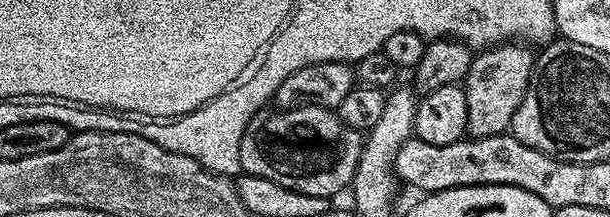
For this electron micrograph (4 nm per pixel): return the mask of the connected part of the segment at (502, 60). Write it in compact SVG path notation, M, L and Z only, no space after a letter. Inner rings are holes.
M511 40L491 46L475 53L470 70L464 79L464 89L468 100L468 124L466 132L472 138L487 138L509 131L512 116L524 100L530 73L534 71L535 51L529 45Z

